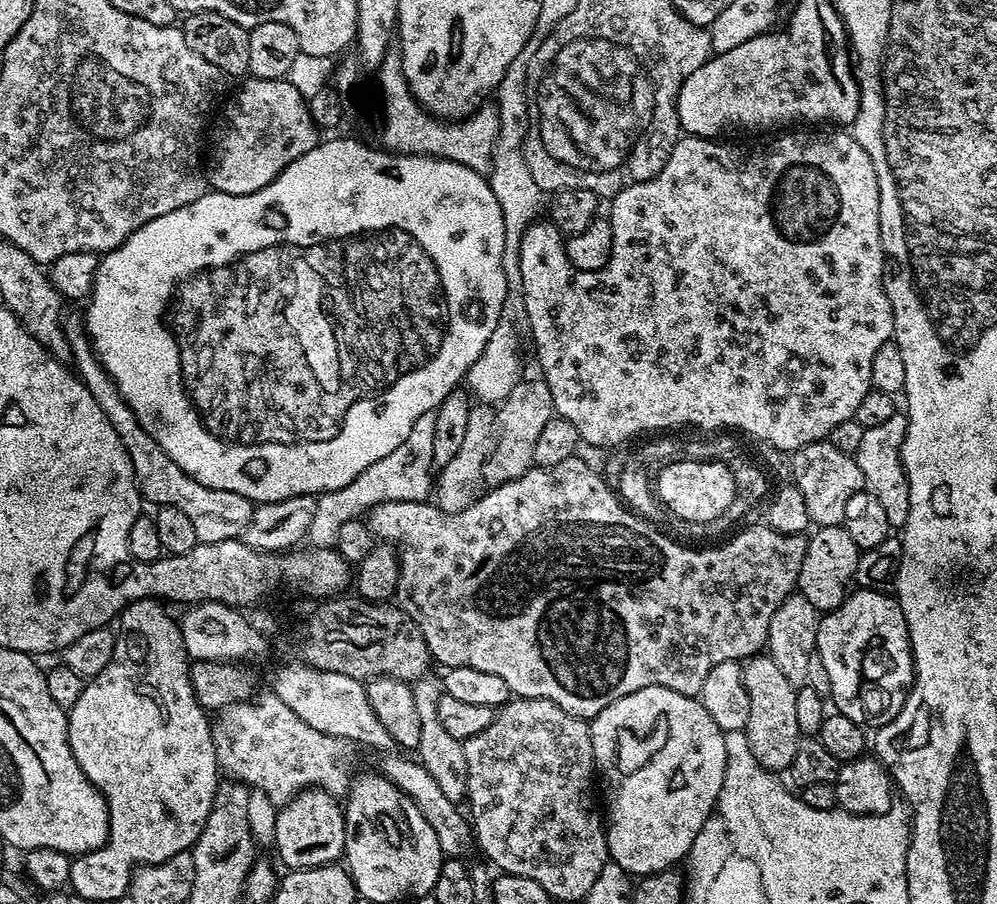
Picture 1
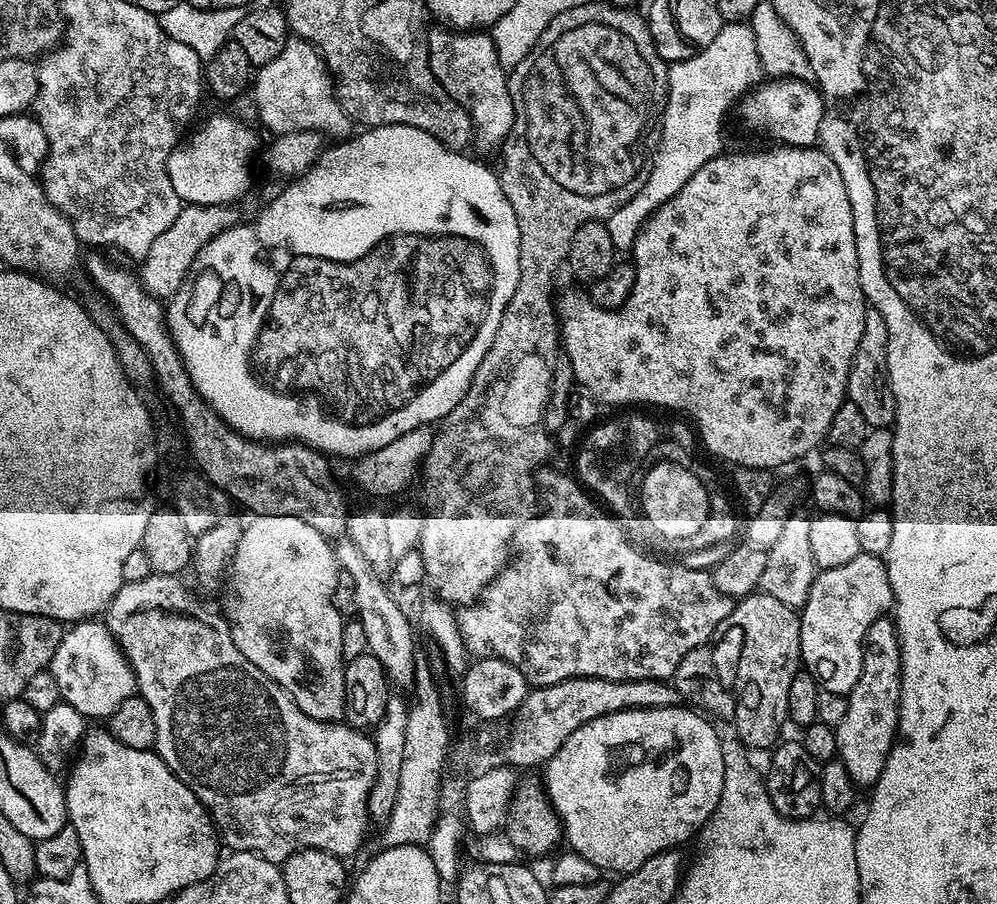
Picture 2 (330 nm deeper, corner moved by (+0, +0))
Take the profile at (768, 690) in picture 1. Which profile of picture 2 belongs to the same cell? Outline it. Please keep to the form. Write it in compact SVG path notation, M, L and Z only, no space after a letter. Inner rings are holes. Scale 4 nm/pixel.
M757 590L753 592L751 596L743 597L743 599L733 607L731 614L728 615L727 623L729 625L733 624L736 628L740 628L741 634L744 635L744 641L740 644L740 657L736 660L736 688L734 684L736 715L734 717L734 725L736 724L737 733L735 732L735 735L738 737L740 743L749 750L755 750L755 748L771 749L773 745L781 739L780 731L783 730L784 724L787 725L789 723L788 703L790 702L790 682L794 682L796 673L801 671L802 668L800 658L800 617L797 609L786 606L786 602L778 602L778 598L770 598L770 594Z

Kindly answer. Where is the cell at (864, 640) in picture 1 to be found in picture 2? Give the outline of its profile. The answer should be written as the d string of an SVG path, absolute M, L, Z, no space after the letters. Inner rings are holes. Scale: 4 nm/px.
M860 551L842 566L817 571L804 607L799 609L800 658L825 692L847 696L862 674L864 632L893 607L887 563Z

